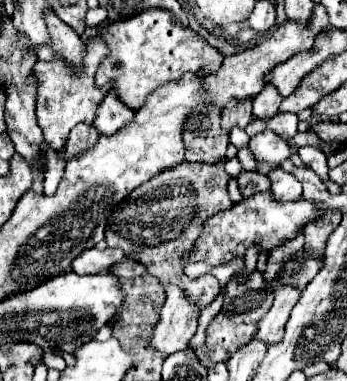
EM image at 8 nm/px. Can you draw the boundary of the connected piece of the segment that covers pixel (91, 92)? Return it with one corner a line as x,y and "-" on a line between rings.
93,34
87,42
87,54
83,56
83,74
75,78
71,74
71,66
59,66
59,62
37,62
35,64
35,76
37,76
37,122
41,130
47,136
47,144
53,150
61,150
67,142
67,136
73,126
79,122
91,124
95,120
95,112
103,100
103,96
111,90
109,86
95,86
95,72
103,58
107,56
107,46
99,38
99,34

